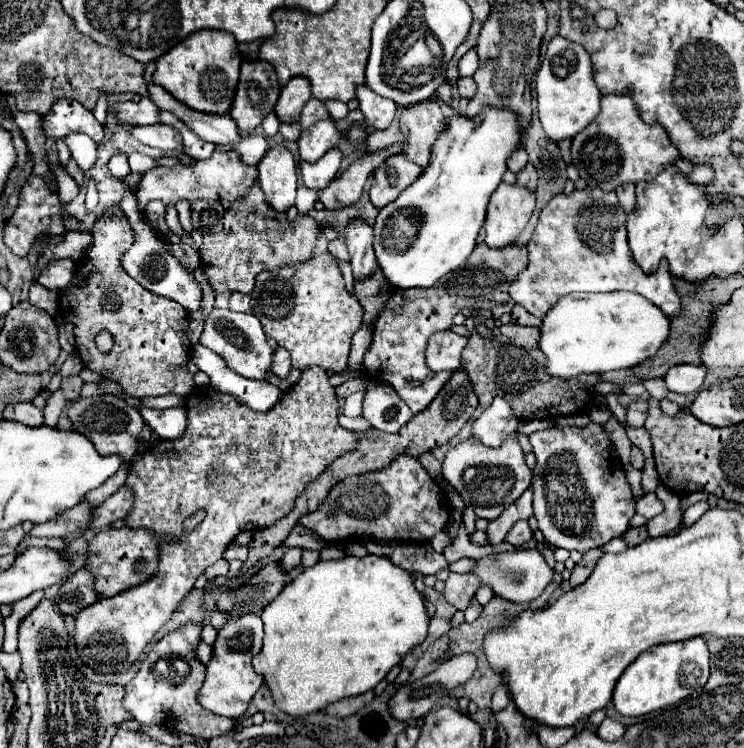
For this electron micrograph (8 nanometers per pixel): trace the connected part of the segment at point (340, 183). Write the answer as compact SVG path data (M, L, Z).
M392 144L388 150L378 150L374 154L364 154L360 160L356 160L348 170L344 170L336 180L332 180L324 190L320 190L320 202L326 210L336 212L346 206L352 206L362 196L364 180L368 180L368 174L372 174L384 158L400 152L400 144Z

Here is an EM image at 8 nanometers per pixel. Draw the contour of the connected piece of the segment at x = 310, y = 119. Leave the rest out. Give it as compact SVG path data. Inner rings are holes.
M310 98L308 104L304 106L302 114L300 114L300 128L308 130L312 124L316 124L318 120L322 120L326 116L328 116L328 112L326 112L324 104L320 100L316 100L316 98Z

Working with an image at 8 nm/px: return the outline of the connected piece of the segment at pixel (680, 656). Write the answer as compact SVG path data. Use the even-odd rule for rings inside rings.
M690 638L684 642L660 644L642 652L620 676L614 688L614 708L622 716L644 716L654 710L676 704L682 698L688 698L692 690L704 688L710 668L708 668L708 646L704 638Z

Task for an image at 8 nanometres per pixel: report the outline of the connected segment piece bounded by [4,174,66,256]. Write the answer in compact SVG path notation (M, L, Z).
M34 174L28 176L28 180L24 182L22 190L20 190L20 196L18 196L18 208L16 212L12 214L12 218L8 220L6 228L4 228L4 242L6 246L16 254L16 256L26 256L30 246L34 244L34 240L40 236L40 234L50 234L50 236L56 236L56 234L64 234L64 224L62 224L62 216L60 216L60 200L58 200L58 194L50 192L48 186L36 178Z

